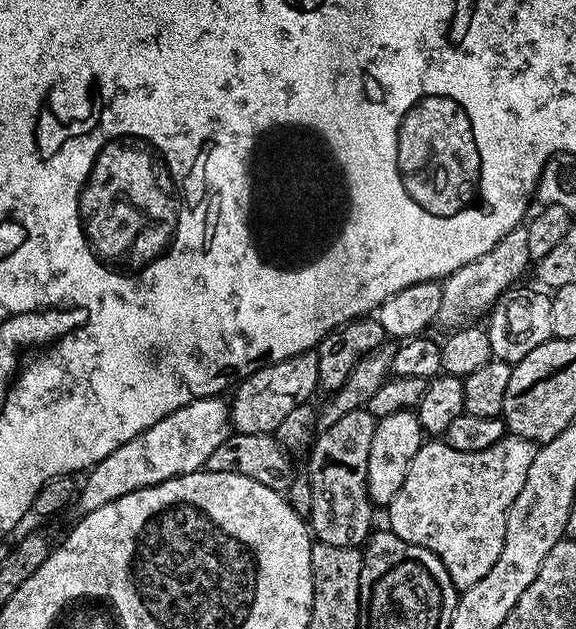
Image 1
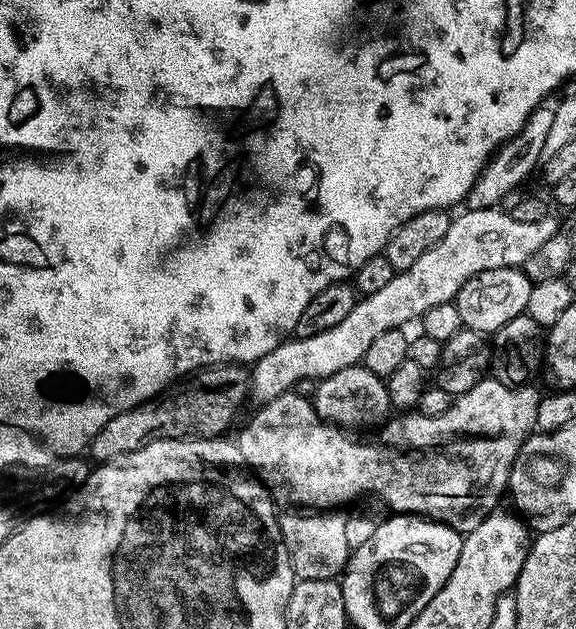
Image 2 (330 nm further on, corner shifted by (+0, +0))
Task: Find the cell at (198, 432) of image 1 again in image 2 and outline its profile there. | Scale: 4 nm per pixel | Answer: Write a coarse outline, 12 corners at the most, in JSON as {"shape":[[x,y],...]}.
{"shape":[[468,208],[414,266],[338,326],[250,368],[269,404],[363,361],[386,330],[455,301],[474,274],[519,268],[558,220]]}

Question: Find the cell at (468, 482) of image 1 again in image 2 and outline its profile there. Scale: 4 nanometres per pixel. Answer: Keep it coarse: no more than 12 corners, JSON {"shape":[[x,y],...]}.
{"shape":[[485,378],[376,441],[284,392],[235,437],[297,580],[348,564],[346,509],[466,534],[541,393]]}

